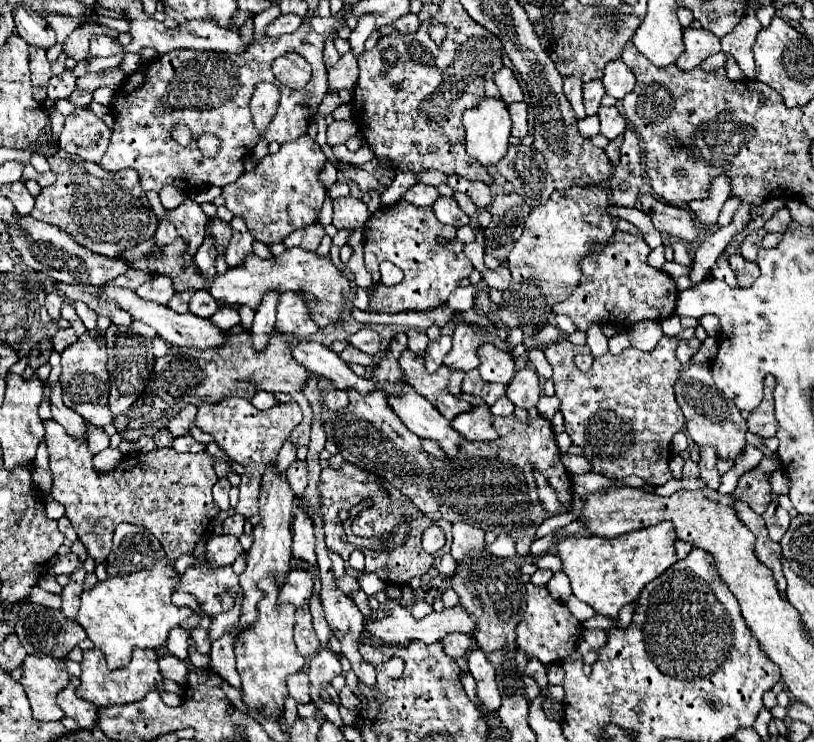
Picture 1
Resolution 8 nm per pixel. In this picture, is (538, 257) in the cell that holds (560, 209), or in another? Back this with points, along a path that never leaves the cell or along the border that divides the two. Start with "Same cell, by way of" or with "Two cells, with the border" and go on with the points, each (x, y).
Same cell, by way of (555, 231)

